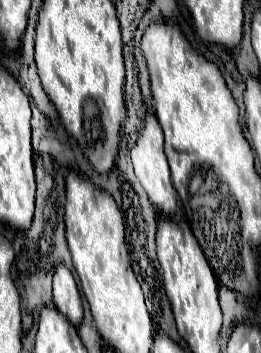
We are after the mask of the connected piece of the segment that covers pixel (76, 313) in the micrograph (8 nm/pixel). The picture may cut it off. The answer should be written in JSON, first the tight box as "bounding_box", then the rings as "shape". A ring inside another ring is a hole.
{"bounding_box":[53,264,83,326],"shape":[[[59,264],[53,276],[53,302],[57,310],[67,316],[75,326],[83,320],[83,302],[77,282],[65,264]]]}

